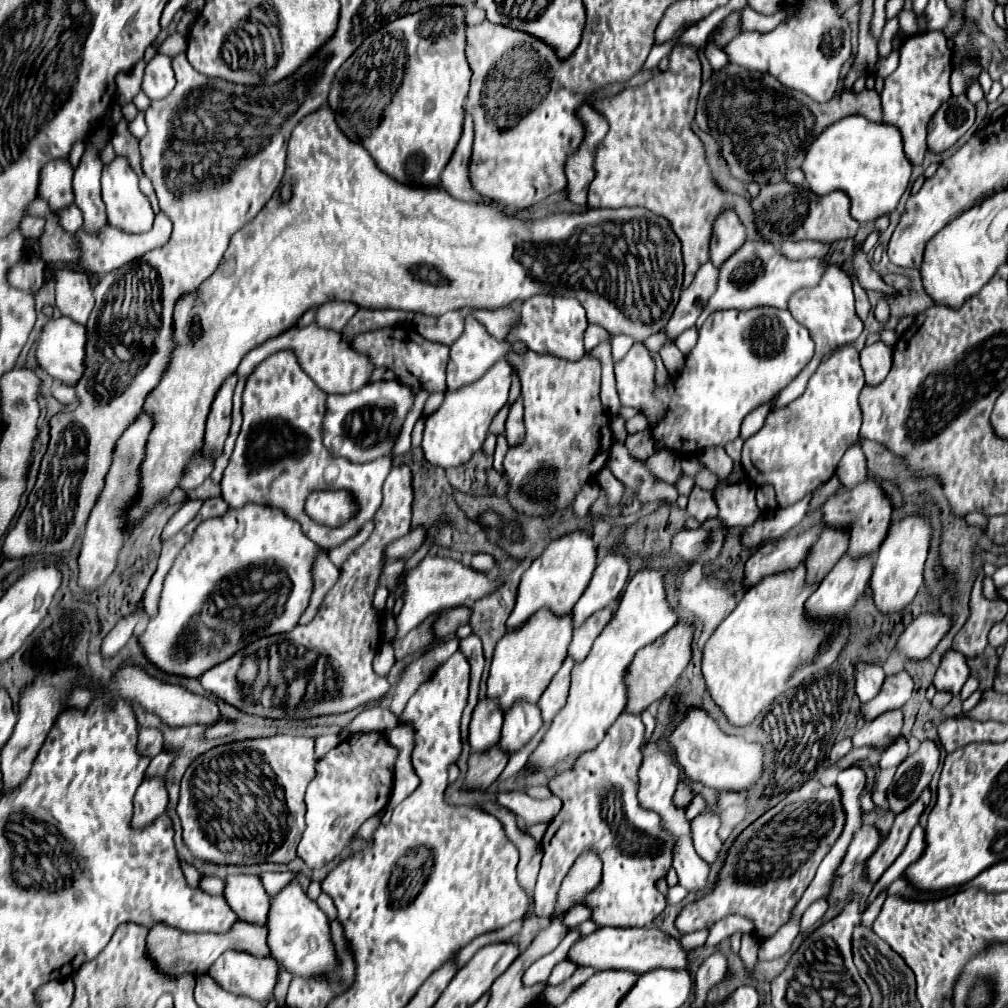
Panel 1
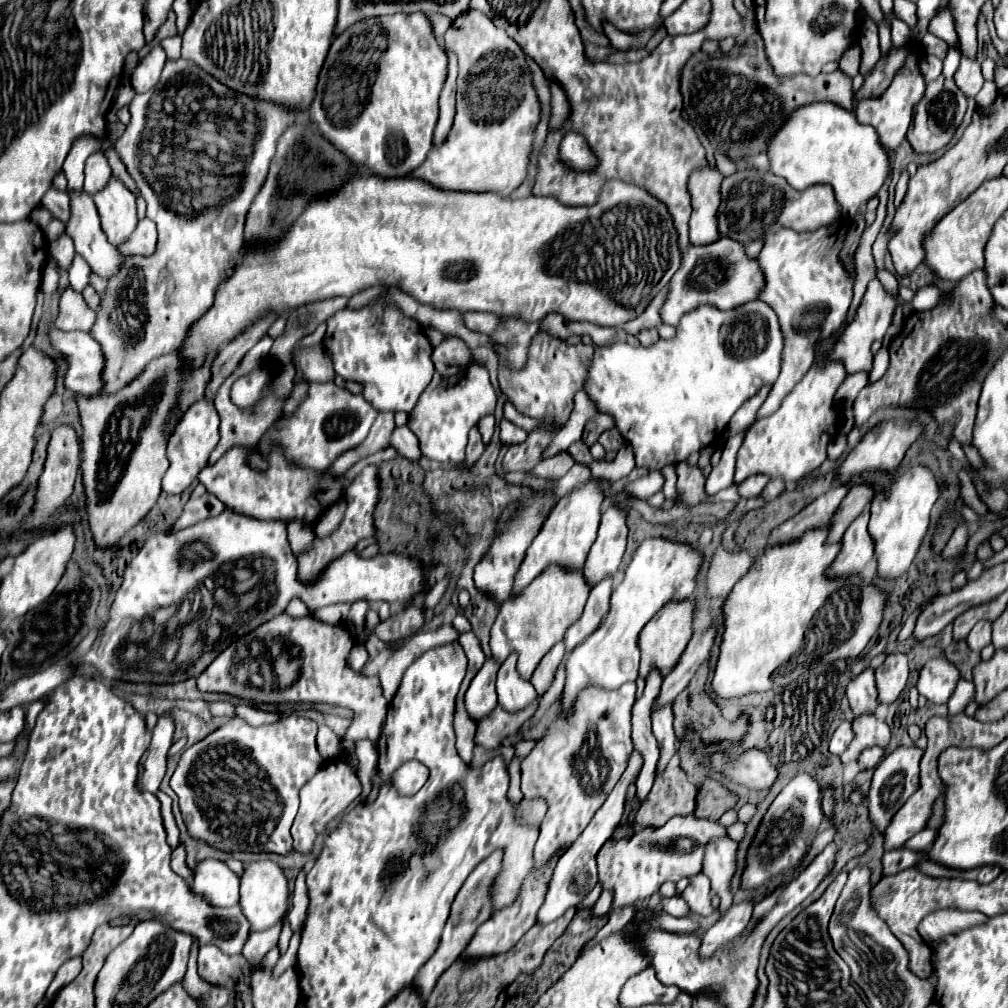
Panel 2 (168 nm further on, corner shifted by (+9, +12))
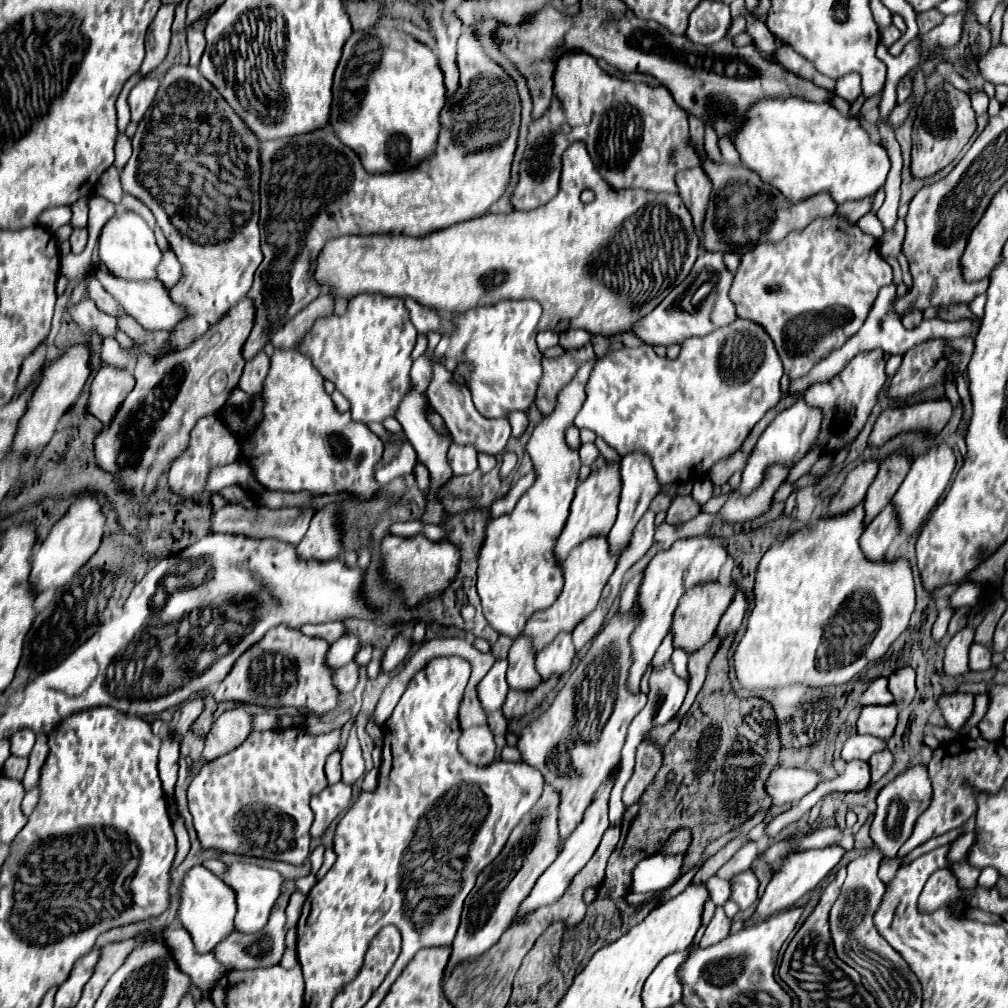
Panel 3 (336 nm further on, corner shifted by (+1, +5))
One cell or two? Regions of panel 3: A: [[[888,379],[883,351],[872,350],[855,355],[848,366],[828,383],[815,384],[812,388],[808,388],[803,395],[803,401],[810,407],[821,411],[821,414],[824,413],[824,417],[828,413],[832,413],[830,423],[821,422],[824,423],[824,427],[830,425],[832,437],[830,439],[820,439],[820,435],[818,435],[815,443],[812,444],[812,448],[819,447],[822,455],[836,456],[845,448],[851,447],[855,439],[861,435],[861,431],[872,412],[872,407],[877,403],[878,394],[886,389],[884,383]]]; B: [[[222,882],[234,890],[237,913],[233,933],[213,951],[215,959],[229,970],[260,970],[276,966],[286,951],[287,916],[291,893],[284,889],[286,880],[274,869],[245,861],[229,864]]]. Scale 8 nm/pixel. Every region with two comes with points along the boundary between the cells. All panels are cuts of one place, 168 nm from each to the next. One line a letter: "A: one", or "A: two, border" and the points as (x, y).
A: one
B: two, border (283, 888), (274, 901), (266, 922), (258, 930), (248, 934), (235, 931)

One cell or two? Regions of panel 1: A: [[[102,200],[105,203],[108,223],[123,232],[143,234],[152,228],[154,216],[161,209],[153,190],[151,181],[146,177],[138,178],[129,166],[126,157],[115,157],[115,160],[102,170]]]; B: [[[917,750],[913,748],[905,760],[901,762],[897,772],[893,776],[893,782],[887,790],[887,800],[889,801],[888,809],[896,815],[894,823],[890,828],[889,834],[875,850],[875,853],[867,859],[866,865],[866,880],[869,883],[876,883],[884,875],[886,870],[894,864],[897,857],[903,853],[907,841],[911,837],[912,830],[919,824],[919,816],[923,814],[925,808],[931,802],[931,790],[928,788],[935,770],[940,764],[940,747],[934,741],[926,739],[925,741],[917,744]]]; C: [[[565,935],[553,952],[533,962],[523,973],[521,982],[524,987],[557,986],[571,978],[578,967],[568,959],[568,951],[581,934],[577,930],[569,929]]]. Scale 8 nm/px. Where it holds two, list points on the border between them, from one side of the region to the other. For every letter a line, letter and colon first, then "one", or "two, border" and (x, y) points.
A: two, border (139, 178), (137, 180), (138, 188), (149, 201), (154, 215)
B: two, border (927, 786), (915, 800), (902, 811), (895, 814)
C: two, border (567, 959), (560, 961), (551, 970), (545, 981), (546, 984)

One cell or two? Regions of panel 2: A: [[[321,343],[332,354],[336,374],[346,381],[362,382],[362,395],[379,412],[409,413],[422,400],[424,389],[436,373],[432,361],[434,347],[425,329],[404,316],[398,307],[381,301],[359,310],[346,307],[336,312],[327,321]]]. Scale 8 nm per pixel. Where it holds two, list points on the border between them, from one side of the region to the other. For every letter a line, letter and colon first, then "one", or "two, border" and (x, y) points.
A: one

